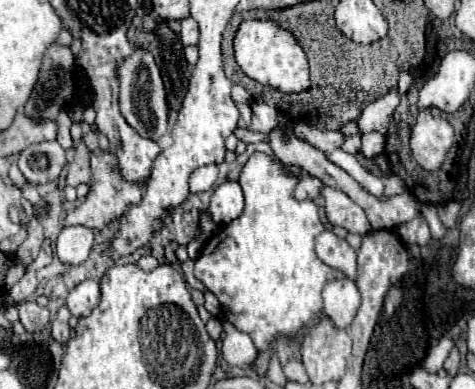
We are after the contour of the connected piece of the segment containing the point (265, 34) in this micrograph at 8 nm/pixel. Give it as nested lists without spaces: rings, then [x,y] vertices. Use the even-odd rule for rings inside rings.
[[[271,19],[241,21],[233,39],[233,49],[235,49],[235,59],[247,77],[281,93],[303,93],[311,89],[307,55],[303,47],[295,41],[293,33],[283,29],[277,21]]]

